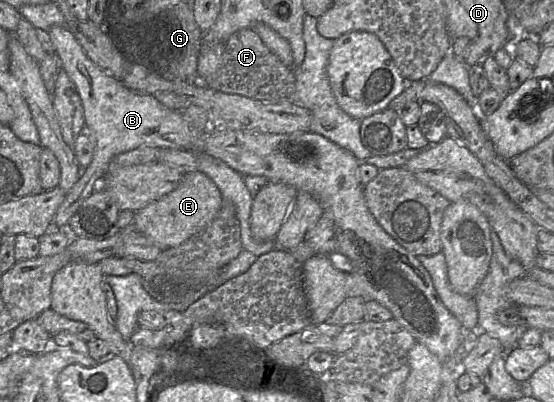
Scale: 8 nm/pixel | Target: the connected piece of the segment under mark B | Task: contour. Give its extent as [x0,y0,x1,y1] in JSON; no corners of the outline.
[49,26,463,361]

